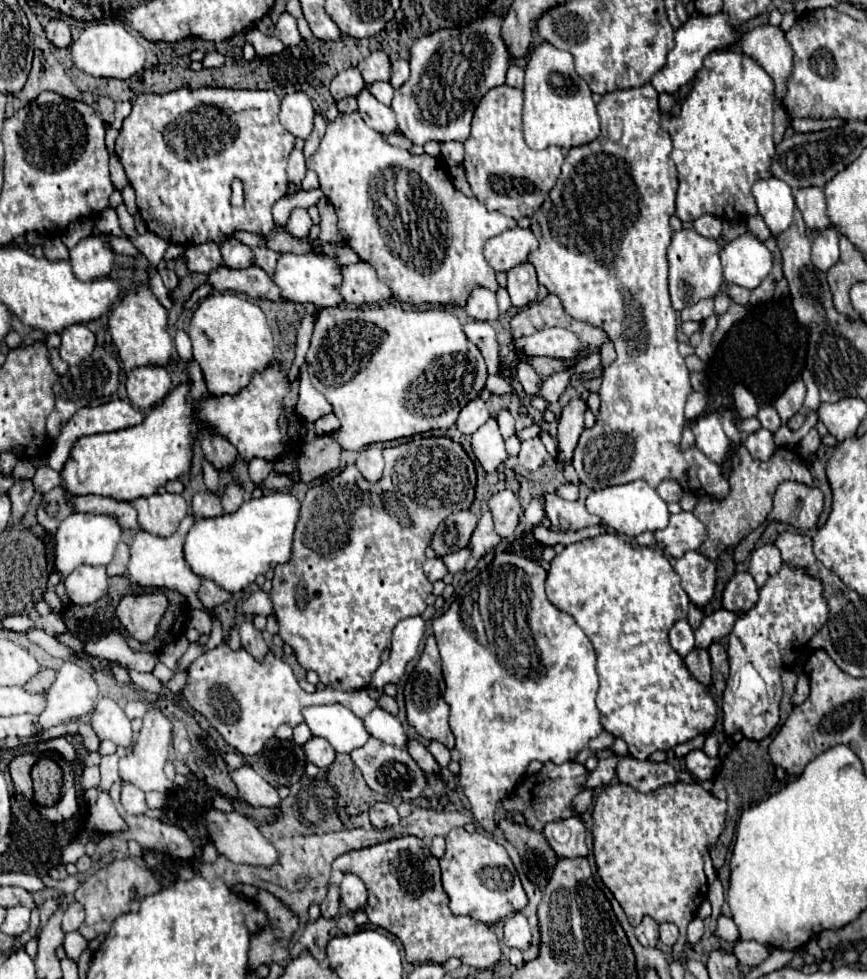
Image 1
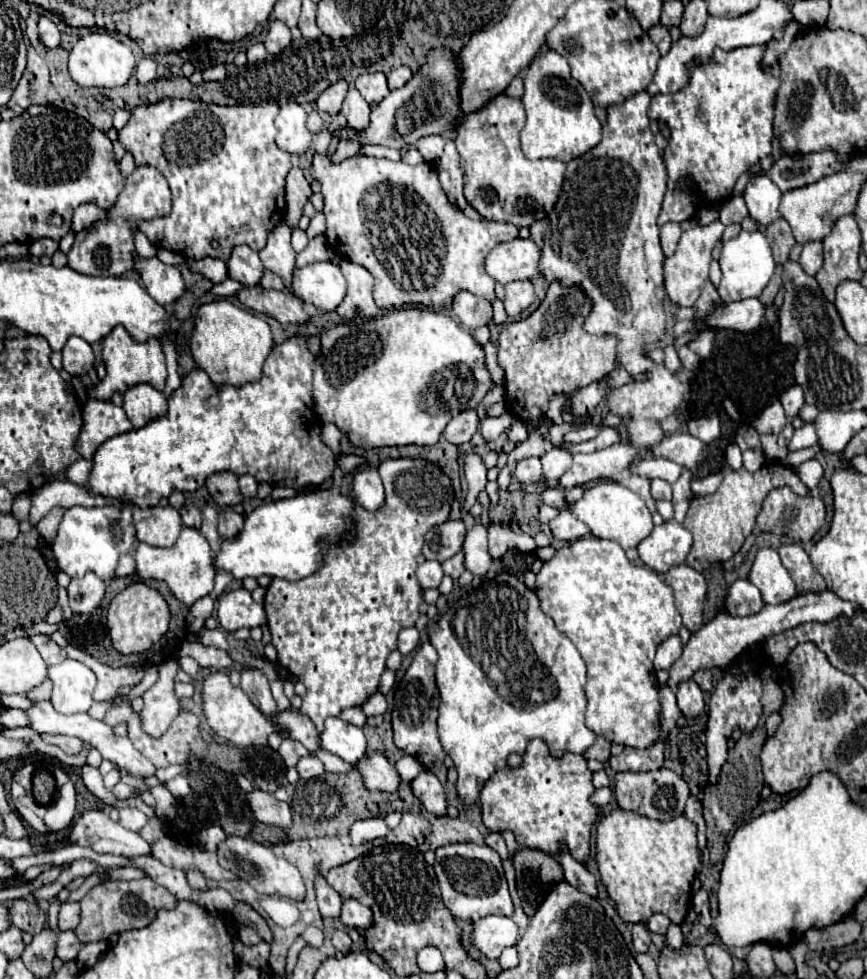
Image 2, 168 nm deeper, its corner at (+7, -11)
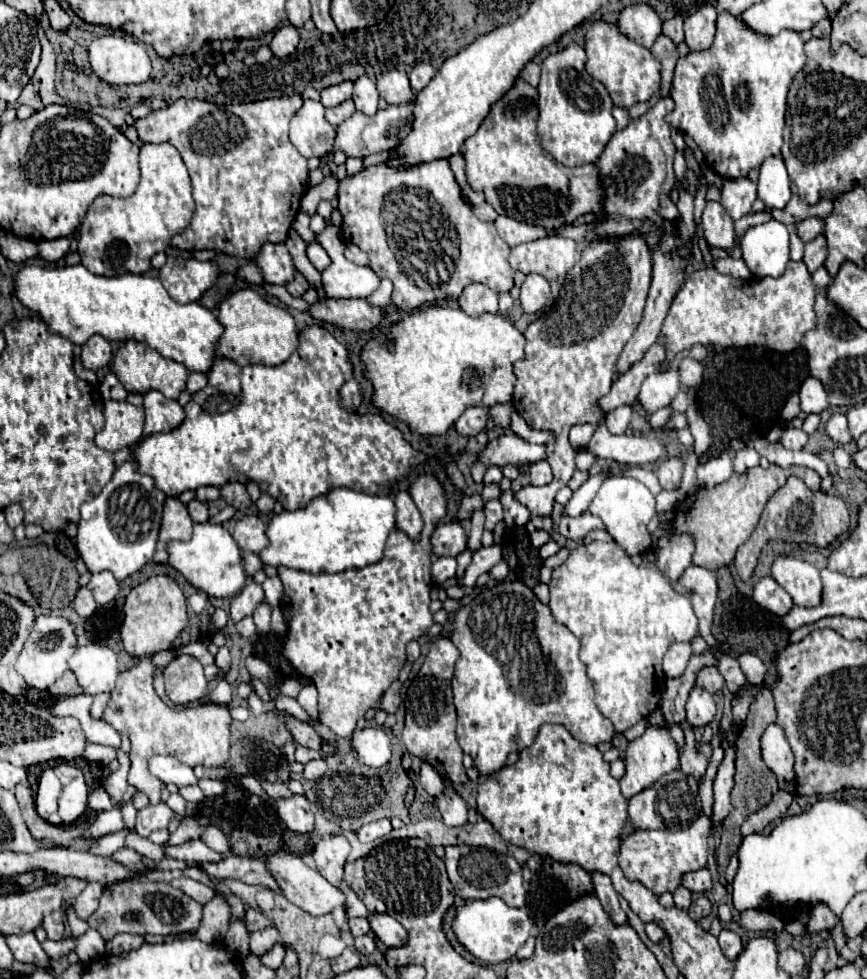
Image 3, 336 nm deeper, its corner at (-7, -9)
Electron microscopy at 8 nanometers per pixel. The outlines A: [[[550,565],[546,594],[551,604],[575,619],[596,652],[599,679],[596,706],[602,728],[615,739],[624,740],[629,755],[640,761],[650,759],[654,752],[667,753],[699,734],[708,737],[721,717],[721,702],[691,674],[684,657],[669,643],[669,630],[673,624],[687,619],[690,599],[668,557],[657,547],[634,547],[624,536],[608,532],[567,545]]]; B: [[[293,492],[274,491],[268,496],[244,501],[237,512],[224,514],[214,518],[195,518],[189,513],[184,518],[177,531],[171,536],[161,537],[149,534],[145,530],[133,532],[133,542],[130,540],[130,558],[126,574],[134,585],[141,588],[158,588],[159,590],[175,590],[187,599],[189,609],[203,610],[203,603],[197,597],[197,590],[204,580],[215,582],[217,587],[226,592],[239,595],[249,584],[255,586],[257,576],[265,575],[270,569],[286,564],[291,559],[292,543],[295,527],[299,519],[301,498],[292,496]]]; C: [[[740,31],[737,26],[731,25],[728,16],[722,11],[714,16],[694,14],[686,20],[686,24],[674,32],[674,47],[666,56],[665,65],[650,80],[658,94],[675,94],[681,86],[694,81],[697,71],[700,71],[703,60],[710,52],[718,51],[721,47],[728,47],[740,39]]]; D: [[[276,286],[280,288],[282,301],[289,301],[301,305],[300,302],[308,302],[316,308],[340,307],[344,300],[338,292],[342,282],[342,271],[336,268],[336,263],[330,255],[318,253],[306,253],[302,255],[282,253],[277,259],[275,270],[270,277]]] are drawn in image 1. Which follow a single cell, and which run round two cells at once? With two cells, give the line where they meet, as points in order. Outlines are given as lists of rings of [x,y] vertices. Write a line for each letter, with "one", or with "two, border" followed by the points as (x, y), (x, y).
A: one
B: two, border (195, 518), (185, 534), (182, 551), (184, 561), (188, 566), (197, 575), (204, 578)
C: one
D: one

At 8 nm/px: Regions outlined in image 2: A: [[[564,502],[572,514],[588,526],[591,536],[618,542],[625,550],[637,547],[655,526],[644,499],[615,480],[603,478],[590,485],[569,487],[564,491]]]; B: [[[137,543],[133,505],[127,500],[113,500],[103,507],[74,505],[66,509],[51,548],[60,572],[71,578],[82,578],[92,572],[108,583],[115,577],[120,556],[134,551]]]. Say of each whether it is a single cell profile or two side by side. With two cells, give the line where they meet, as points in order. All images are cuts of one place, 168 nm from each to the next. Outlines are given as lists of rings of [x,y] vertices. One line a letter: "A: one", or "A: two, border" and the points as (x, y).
A: two, border (588, 485), (579, 499), (569, 507)
B: one

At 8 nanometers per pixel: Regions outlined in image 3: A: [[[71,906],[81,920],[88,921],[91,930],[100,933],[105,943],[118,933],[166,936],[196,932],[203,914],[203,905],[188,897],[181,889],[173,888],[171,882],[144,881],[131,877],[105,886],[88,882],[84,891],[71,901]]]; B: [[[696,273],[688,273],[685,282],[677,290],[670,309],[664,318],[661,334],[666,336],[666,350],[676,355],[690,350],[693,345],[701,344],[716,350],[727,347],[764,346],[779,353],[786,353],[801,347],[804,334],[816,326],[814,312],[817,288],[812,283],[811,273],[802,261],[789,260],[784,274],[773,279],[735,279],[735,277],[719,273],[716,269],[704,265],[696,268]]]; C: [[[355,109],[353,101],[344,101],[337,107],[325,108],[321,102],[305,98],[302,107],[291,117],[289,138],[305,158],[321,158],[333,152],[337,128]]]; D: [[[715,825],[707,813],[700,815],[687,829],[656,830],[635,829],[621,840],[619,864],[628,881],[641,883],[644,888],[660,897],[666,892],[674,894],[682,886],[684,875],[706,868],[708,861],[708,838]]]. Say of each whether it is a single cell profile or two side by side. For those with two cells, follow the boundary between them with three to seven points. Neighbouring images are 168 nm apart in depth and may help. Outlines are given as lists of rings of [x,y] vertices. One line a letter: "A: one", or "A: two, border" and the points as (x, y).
A: two, border (104, 886), (98, 900), (98, 906), (87, 919)
B: one
C: two, border (325, 108), (324, 118), (336, 128)
D: one

